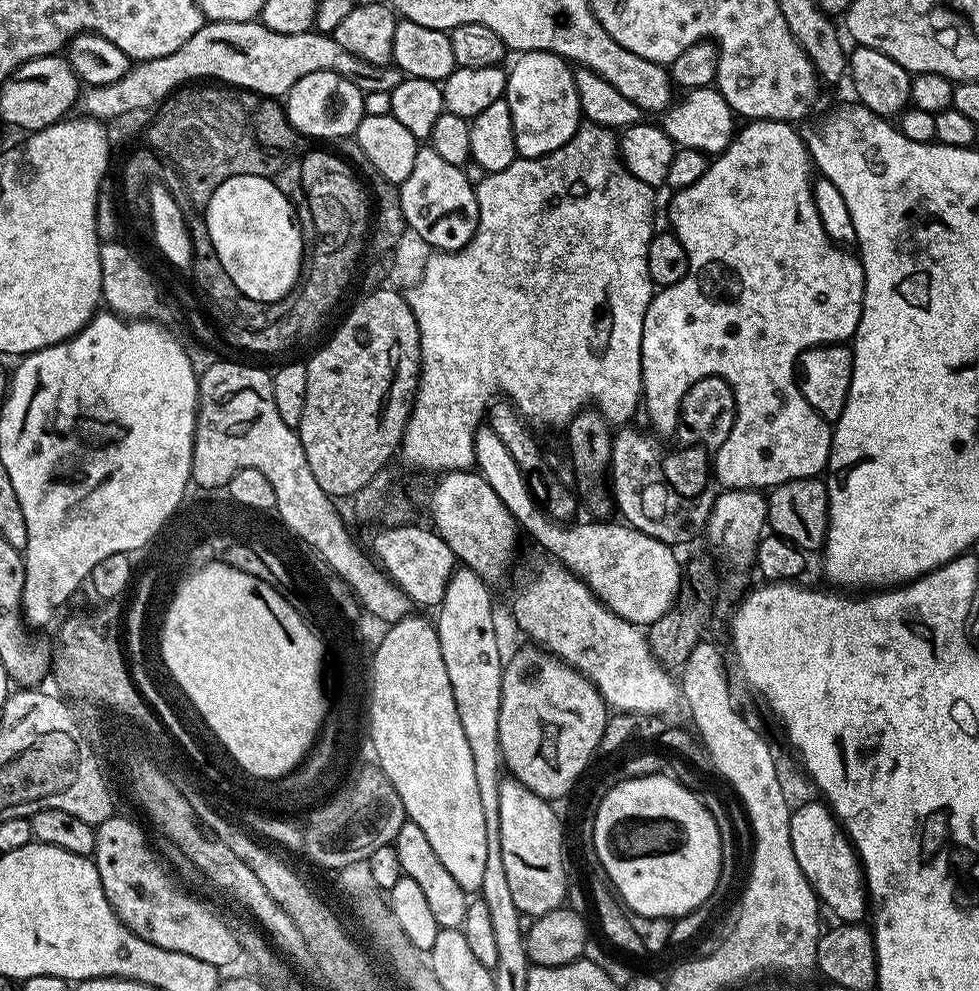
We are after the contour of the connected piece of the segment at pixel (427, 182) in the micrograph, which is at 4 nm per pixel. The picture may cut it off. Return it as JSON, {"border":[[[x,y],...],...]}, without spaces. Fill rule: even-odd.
{"border":[[[430,146],[419,147],[414,169],[400,189],[400,205],[407,227],[421,236],[437,251],[456,251],[464,248],[476,232],[478,204],[475,187],[457,164],[443,161]]]}

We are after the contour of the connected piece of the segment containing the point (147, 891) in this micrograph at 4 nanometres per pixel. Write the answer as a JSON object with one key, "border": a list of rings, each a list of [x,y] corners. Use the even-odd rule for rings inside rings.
{"border":[[[113,814],[106,822],[95,825],[96,829],[96,850],[94,853],[94,863],[96,869],[98,870],[98,878],[102,878],[102,890],[106,894],[106,898],[110,902],[110,906],[116,911],[116,916],[123,922],[124,925],[133,932],[134,935],[142,937],[146,942],[150,942],[154,946],[162,946],[162,950],[178,950],[178,954],[190,954],[190,958],[202,958],[202,962],[210,962],[211,964],[217,966],[225,966],[231,962],[235,956],[239,957],[241,955],[240,943],[236,940],[236,933],[230,927],[228,929],[228,924],[220,916],[215,916],[212,913],[212,908],[208,904],[203,904],[200,900],[195,900],[192,896],[187,896],[178,885],[172,881],[172,876],[167,872],[166,869],[160,865],[160,860],[158,857],[152,853],[152,848],[148,845],[148,836],[135,824],[132,820],[127,820],[126,817],[120,816],[120,814]]]}

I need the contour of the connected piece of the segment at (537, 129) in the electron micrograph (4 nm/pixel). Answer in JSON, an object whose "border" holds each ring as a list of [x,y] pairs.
{"border":[[[526,52],[515,57],[516,65],[507,69],[508,85],[504,91],[504,99],[510,106],[510,118],[514,122],[514,142],[516,151],[521,157],[545,156],[561,148],[576,129],[581,127],[582,113],[580,99],[576,89],[576,78],[569,61],[552,52]]]}

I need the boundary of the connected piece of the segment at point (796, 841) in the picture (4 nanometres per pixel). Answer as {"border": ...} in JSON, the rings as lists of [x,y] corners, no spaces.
{"border":[[[819,803],[800,804],[797,808],[795,805],[791,809],[790,846],[794,846],[794,858],[798,858],[798,866],[802,866],[802,874],[806,874],[821,905],[827,911],[829,908],[837,916],[835,919],[839,923],[859,924],[870,912],[864,869],[851,840],[836,817],[832,815],[827,803]]]}

